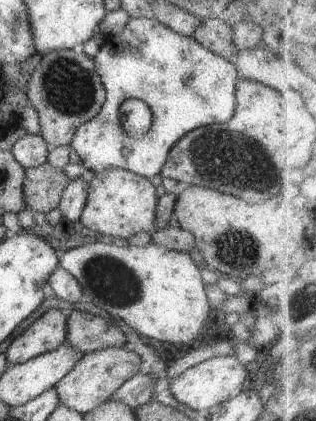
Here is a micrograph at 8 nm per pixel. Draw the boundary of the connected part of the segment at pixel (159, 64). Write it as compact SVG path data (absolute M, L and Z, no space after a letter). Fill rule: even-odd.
M132 17L123 32L107 36L94 58L95 68L106 90L106 102L94 119L77 128L69 145L81 158L90 174L110 168L125 169L147 177L160 174L166 168L168 152L184 134L203 126L223 124L234 115L238 72L233 62L207 50L193 37L177 34L159 21L145 17ZM139 99L151 109L153 122L145 136L130 135L120 121L119 107L124 100Z

